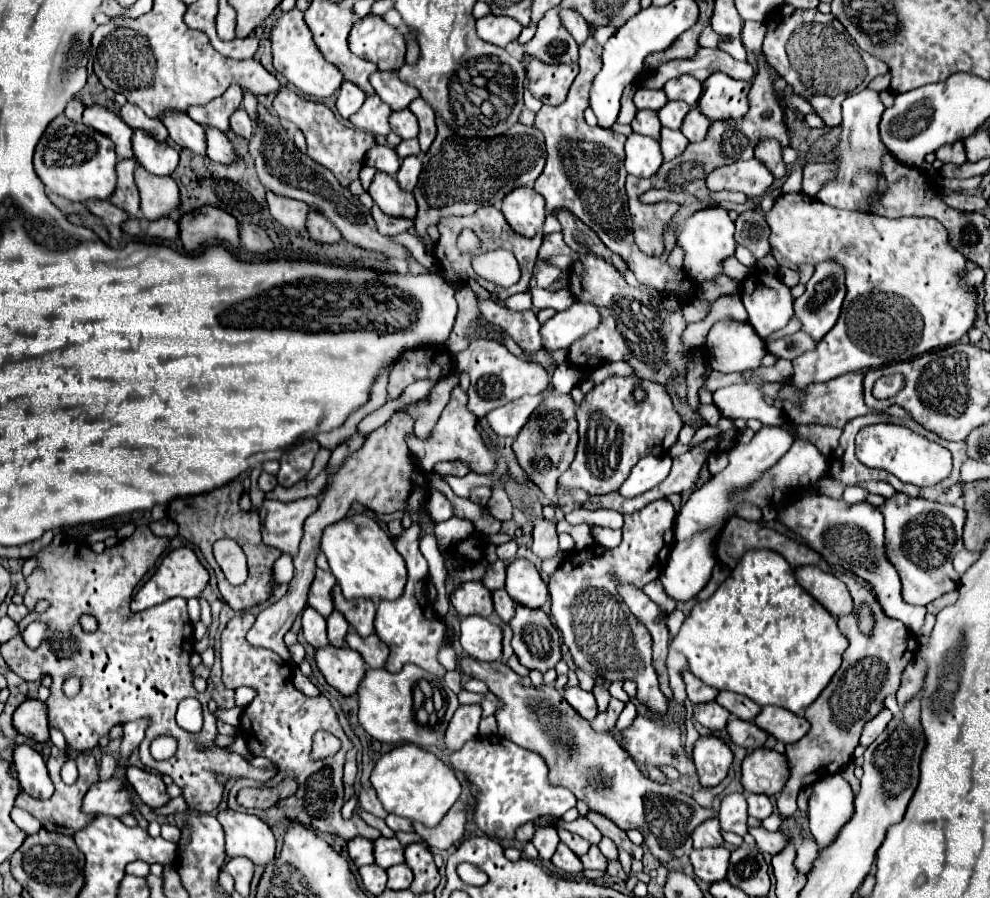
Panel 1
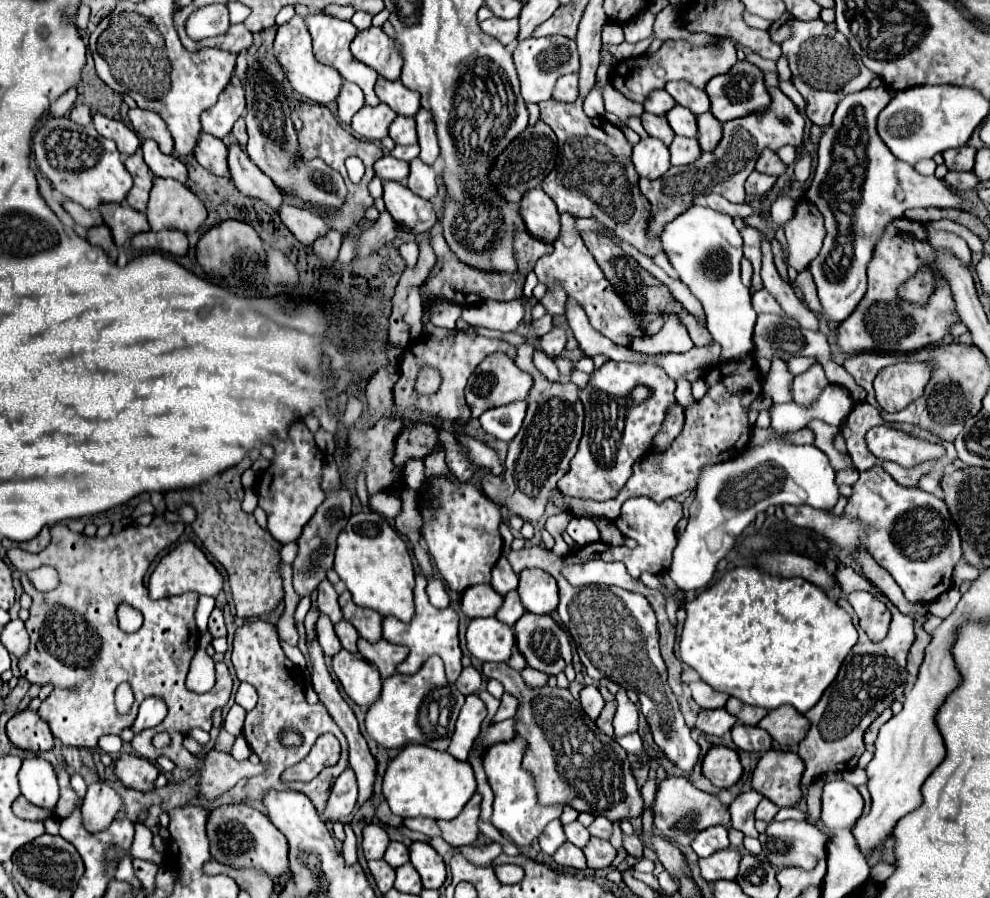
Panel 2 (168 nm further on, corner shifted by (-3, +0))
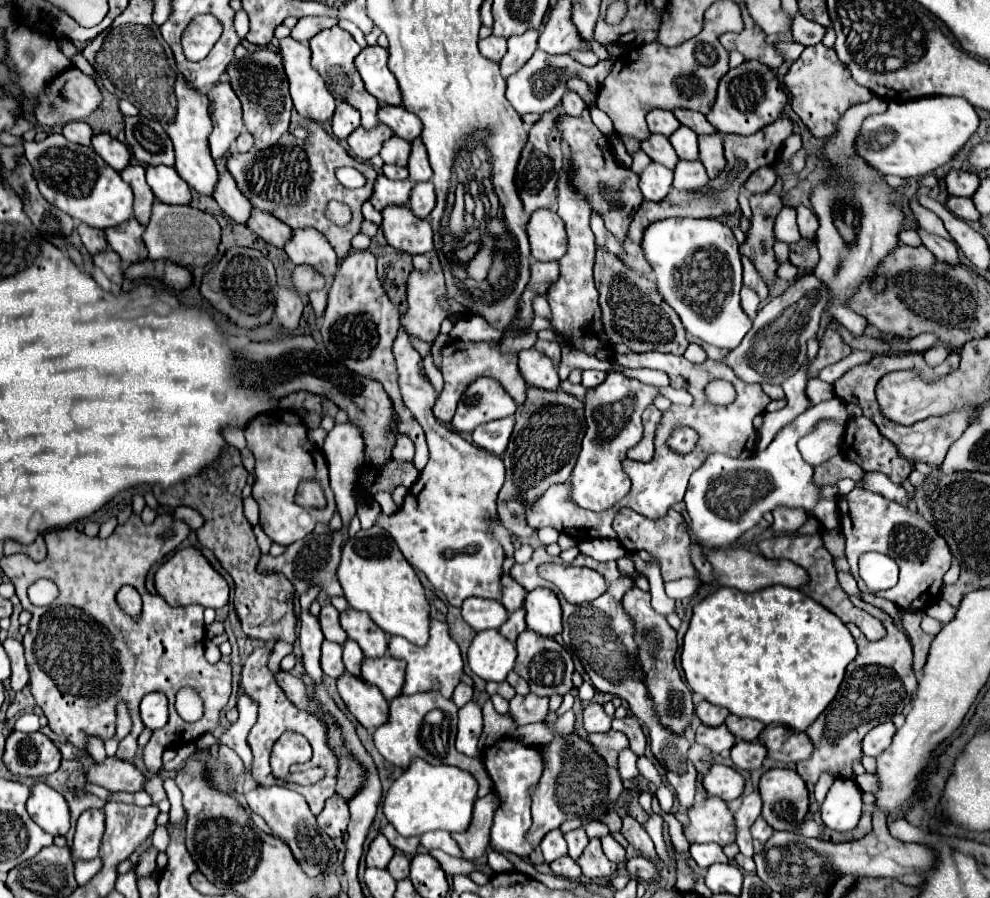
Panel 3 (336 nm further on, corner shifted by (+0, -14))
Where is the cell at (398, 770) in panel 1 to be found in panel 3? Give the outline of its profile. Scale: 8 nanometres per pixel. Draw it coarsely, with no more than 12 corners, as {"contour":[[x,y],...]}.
{"contour":[[413,764],[383,812],[401,836],[465,832],[477,780]]}

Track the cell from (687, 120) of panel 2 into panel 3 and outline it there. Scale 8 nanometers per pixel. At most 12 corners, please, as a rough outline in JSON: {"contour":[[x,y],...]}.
{"contour":[[681,126],[671,144],[681,160],[697,160],[697,134]]}

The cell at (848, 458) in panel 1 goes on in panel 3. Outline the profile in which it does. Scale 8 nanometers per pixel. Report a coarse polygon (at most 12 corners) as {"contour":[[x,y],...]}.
{"contour":[[865,416],[851,418],[843,452],[895,484],[913,464]]}

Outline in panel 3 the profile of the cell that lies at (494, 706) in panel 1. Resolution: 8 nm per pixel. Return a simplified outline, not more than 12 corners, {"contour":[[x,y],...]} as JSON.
{"contour":[[515,696],[509,714],[519,726],[543,722],[549,698]]}

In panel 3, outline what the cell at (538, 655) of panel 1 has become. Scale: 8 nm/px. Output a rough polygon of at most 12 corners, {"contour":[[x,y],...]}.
{"contour":[[525,630],[515,672],[537,696],[565,696],[573,658],[555,638]]}

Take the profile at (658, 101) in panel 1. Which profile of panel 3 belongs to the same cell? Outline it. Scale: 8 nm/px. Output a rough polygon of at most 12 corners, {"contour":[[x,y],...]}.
{"contour":[[651,110],[653,134],[671,136],[681,124],[669,110]]}

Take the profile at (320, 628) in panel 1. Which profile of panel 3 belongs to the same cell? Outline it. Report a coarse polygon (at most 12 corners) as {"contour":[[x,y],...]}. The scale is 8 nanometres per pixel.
{"contour":[[329,640],[321,648],[321,668],[339,678],[345,672],[339,644]]}

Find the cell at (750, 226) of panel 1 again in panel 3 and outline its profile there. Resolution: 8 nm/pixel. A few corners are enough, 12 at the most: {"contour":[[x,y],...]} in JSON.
{"contour":[[743,258],[743,284],[755,290],[759,300],[769,294],[749,258]]}

